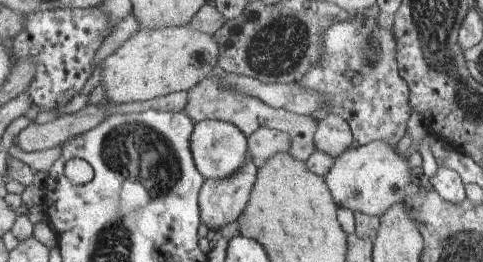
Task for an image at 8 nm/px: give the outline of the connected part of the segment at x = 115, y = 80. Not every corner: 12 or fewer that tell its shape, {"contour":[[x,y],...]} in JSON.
{"contour":[[190,24],[143,28],[105,59],[113,103],[189,91],[220,43]]}

